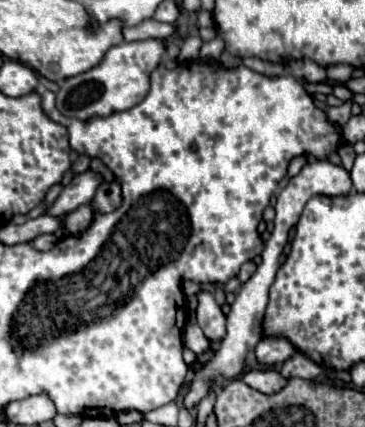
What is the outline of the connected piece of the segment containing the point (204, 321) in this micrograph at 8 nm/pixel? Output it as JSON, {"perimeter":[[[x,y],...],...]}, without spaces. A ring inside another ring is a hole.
{"perimeter":[[[209,291],[197,293],[197,323],[211,343],[225,335],[225,315]]]}

